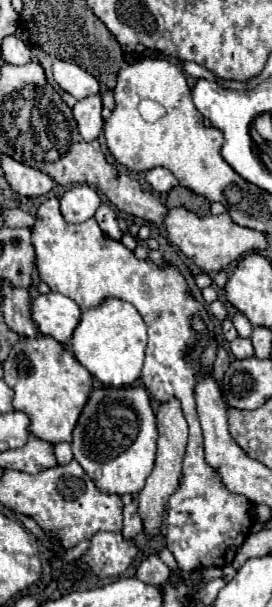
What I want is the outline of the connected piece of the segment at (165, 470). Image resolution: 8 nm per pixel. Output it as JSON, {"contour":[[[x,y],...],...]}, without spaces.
{"contour":[[[168,400],[156,408],[156,420],[158,420],[158,450],[156,450],[156,464],[152,474],[146,480],[144,490],[138,494],[138,512],[144,522],[144,532],[148,538],[154,538],[160,528],[162,528],[162,516],[166,512],[166,502],[168,498],[180,488],[180,468],[182,468],[182,458],[186,450],[186,440],[188,440],[188,424],[186,418],[180,412],[180,402],[178,400]]]}

